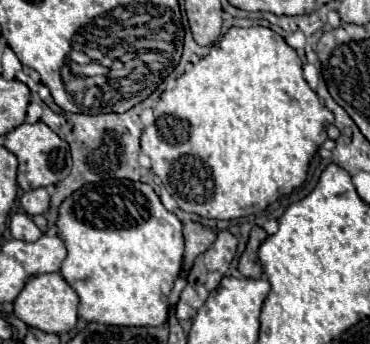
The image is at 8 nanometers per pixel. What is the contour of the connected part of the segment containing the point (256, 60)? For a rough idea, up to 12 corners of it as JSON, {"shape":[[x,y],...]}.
{"shape":[[271,28],[181,57],[138,114],[185,212],[301,186],[333,124]]}

